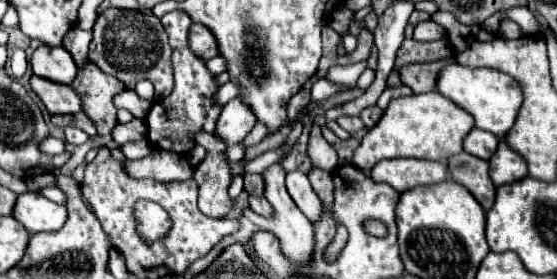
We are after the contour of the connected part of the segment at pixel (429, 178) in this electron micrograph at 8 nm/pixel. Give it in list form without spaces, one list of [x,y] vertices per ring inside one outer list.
[[[383,159],[371,169],[371,179],[387,183],[399,193],[415,189],[417,185],[441,183],[447,179],[447,163],[433,163],[422,159]]]

